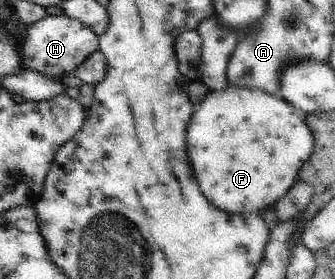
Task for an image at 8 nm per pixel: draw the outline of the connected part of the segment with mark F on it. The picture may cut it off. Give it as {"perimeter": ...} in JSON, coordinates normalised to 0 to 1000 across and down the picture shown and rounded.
{"perimeter":[[[678,312],[660,330],[624,326],[558,452],[558,559],[576,595],[600,695],[645,749],[704,771],[773,771],[821,738],[890,649],[890,616],[919,577],[940,505],[913,441],[913,405],[773,319]]]}

